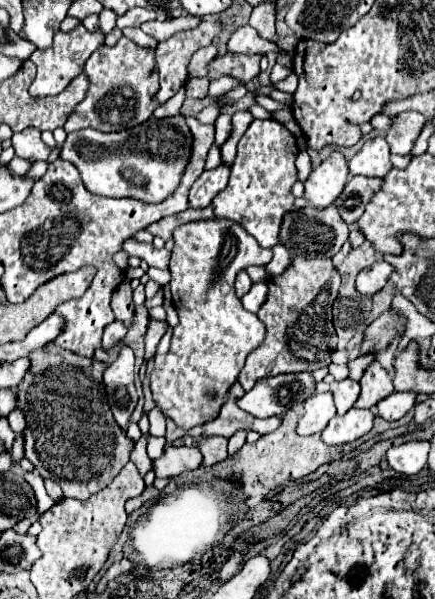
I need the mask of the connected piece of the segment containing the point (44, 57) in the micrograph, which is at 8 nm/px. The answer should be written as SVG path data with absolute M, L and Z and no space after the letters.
M77 25L73 31L69 33L63 33L59 31L55 35L55 41L51 45L51 49L39 49L35 51L29 59L35 63L37 67L37 77L35 81L31 83L31 89L29 93L35 95L35 97L45 97L45 95L57 95L61 93L77 75L83 73L83 67L85 67L85 61L99 49L105 45L105 35L101 31L95 31L95 33L89 33L83 25Z

